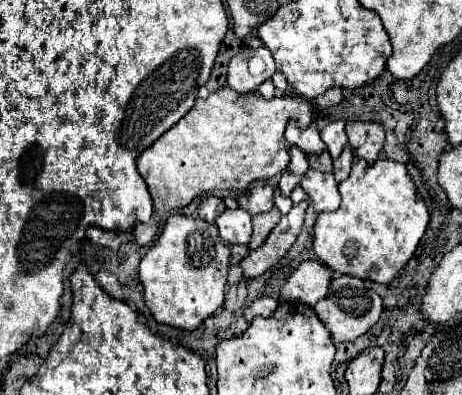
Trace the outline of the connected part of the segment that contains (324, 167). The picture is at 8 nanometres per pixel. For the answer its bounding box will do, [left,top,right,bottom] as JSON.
[308,150,332,172]

